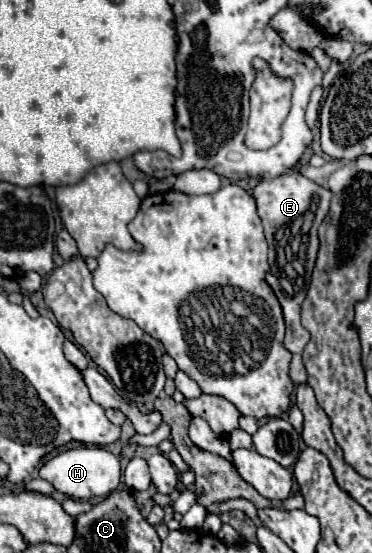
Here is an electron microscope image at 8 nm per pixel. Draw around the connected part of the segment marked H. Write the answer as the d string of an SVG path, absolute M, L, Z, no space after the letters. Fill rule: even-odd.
M83 446L83 448L75 448L75 450L67 450L57 454L55 458L47 460L41 470L39 476L47 482L53 484L55 490L75 498L75 500L91 500L91 498L105 498L109 496L117 486L119 486L119 478L121 478L121 464L119 464L119 456L111 454L105 448L97 448L97 446Z

